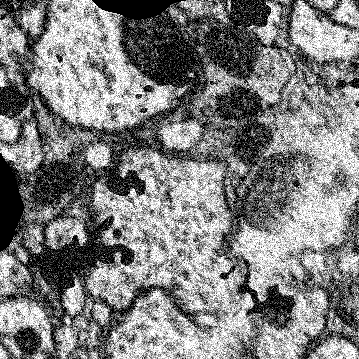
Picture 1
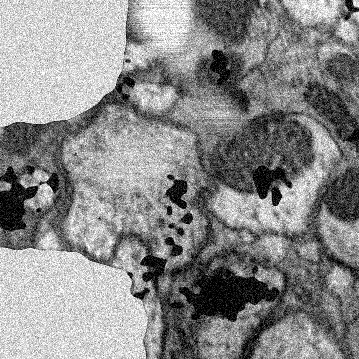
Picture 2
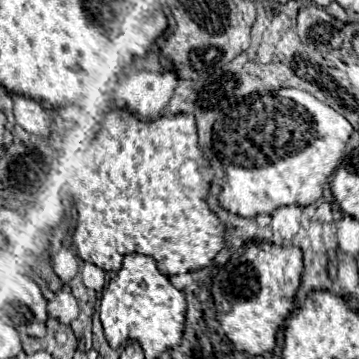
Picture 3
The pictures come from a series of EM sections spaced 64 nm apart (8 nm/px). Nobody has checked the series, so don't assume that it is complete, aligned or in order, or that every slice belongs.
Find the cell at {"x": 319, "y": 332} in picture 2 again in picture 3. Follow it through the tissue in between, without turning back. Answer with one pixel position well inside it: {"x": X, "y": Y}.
{"x": 328, "y": 335}

